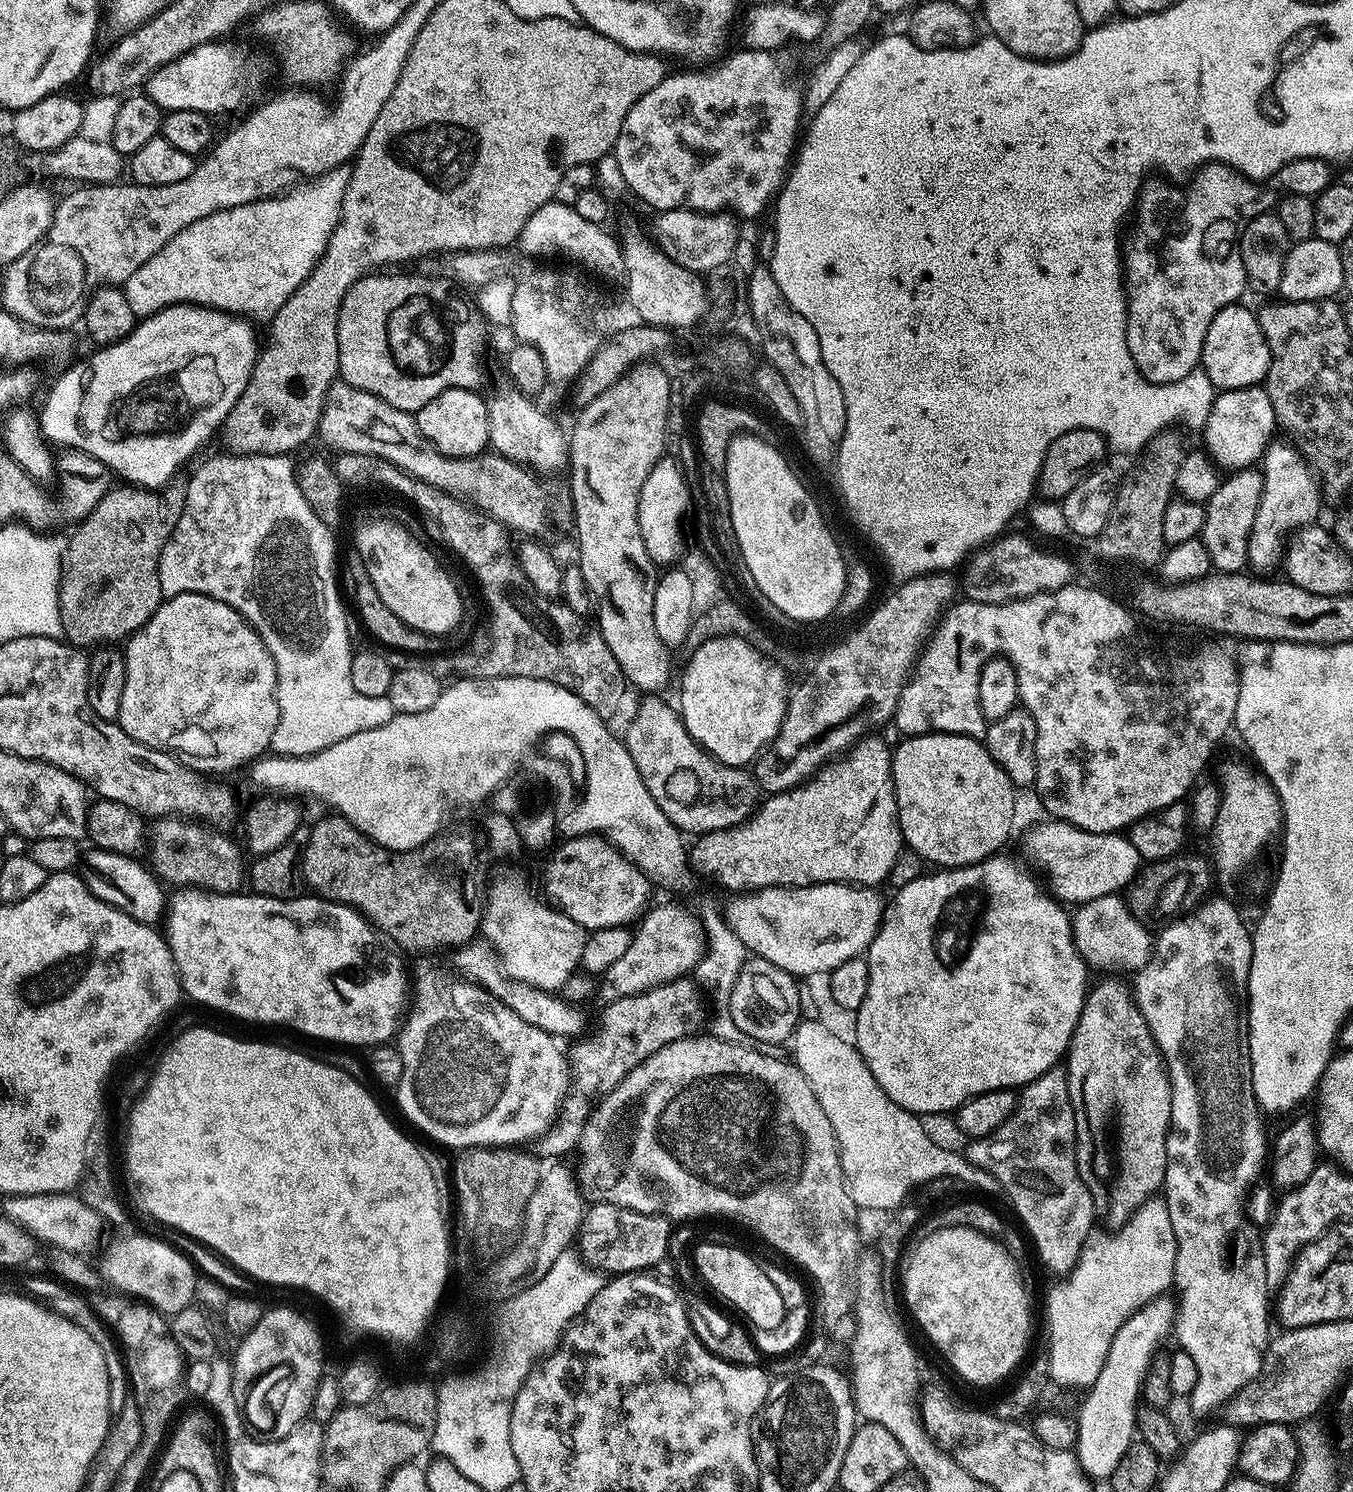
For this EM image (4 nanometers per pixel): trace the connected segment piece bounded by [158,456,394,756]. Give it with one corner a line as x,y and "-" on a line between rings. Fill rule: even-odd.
278,456
263,458
228,458
232,460
208,460
192,477
184,488
184,509
182,518
178,518
178,526
174,526
174,534
166,542
158,562
158,582
162,586
165,598
193,592
206,594
218,602
226,602
260,635
266,650
274,660
276,667
276,697
278,698
278,726
274,726
274,738
271,751
278,756
313,756
315,752
334,746
334,742
342,742
342,738
350,738
350,734
358,734
362,730
374,730
378,726
386,726
394,715
392,704
387,696
366,698
366,694
358,694
354,690
354,682
350,682
350,662
354,645
348,637
348,616
344,613
344,604
340,601
340,588
336,585
336,540
333,529
327,528
310,510
310,502
302,498
302,490
298,490
296,469
291,459

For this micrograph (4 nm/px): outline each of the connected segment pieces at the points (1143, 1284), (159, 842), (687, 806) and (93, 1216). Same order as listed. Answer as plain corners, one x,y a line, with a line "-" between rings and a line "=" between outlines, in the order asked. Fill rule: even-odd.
1153,1198
1147,1200
1145,1204
1139,1208
1127,1220
1122,1227
1111,1232
1108,1230
1093,1231
1089,1236
1084,1248
1080,1251
1080,1257
1071,1272
1063,1277
1061,1284
1056,1284
1048,1292
1048,1353
1046,1359
1048,1362
1048,1374
1053,1385
1061,1384
1064,1388
1081,1388
1087,1390
1091,1388
1092,1383
1098,1378
1098,1374
1102,1374
1102,1366
1106,1362
1106,1354
1110,1350
1110,1346
1114,1342
1114,1338
1118,1334
1118,1330
1131,1318
1136,1311
1144,1304
1148,1304
1156,1296
1163,1296
1173,1287
1172,1275
1174,1274
1174,1262
1176,1261
1176,1239
1174,1238
1174,1226
1170,1226
1170,1214
1168,1213
1168,1204
1163,1198
=
160,818
150,828
150,864
161,881
172,886
195,886
206,892
236,894
246,884
246,860
241,845
223,836
223,831
189,822
184,818
=
656,694
645,695
628,724
628,733
622,736
638,774
642,774
642,782
646,782
646,790
650,790
650,798
684,834
732,828
747,820
758,807
755,775
747,767
735,768
713,758
688,733
679,711
660,698
=
51,1192
33,1196
10,1196
3,1203
3,1215
16,1224
21,1224
41,1245
53,1244
51,1247
61,1252
91,1253
91,1248
99,1246
100,1235
106,1229
106,1221
76,1194

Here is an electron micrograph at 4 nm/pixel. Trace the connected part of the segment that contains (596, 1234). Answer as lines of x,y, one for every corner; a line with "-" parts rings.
592,1204
580,1224
578,1255
589,1268
604,1274
652,1270
660,1259
668,1256
673,1229
673,1221
667,1216
651,1216
613,1204

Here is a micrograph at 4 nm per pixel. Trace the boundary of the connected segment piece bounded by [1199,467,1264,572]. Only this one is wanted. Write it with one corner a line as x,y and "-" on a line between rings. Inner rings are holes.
1250,467
1221,479
1216,493
1206,501
1206,522
1202,526
1199,539
1204,541
1215,571
1229,571
1228,548
1247,549
1250,530
1254,526
1254,514
1258,514
1258,502
1263,492
1263,471

